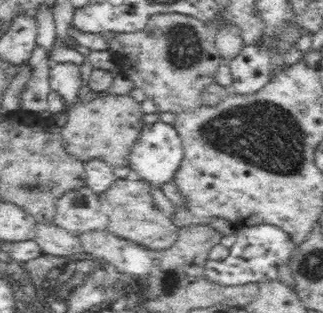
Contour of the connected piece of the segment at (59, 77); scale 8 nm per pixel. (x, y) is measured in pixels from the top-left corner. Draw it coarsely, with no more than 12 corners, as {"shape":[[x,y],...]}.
{"shape":[[80,65],[50,67],[50,89],[70,107],[82,87]]}

